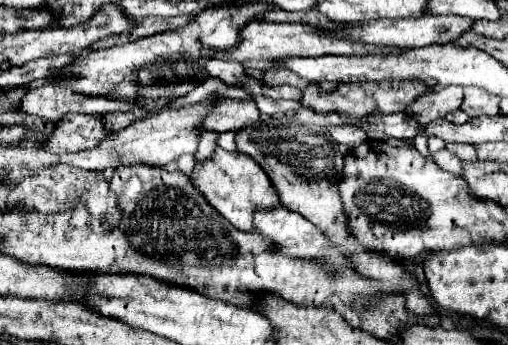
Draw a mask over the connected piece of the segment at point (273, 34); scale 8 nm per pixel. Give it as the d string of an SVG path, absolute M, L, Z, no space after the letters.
M249 22L243 26L243 34L239 40L239 46L233 46L231 50L225 50L215 54L215 58L223 60L237 60L247 62L255 58L263 60L275 60L275 58L291 58L291 56L323 56L323 54L389 54L397 52L397 48L385 48L385 46L369 46L361 42L351 40L337 40L325 34L319 34L317 28L311 28L307 24L277 24L277 22Z

